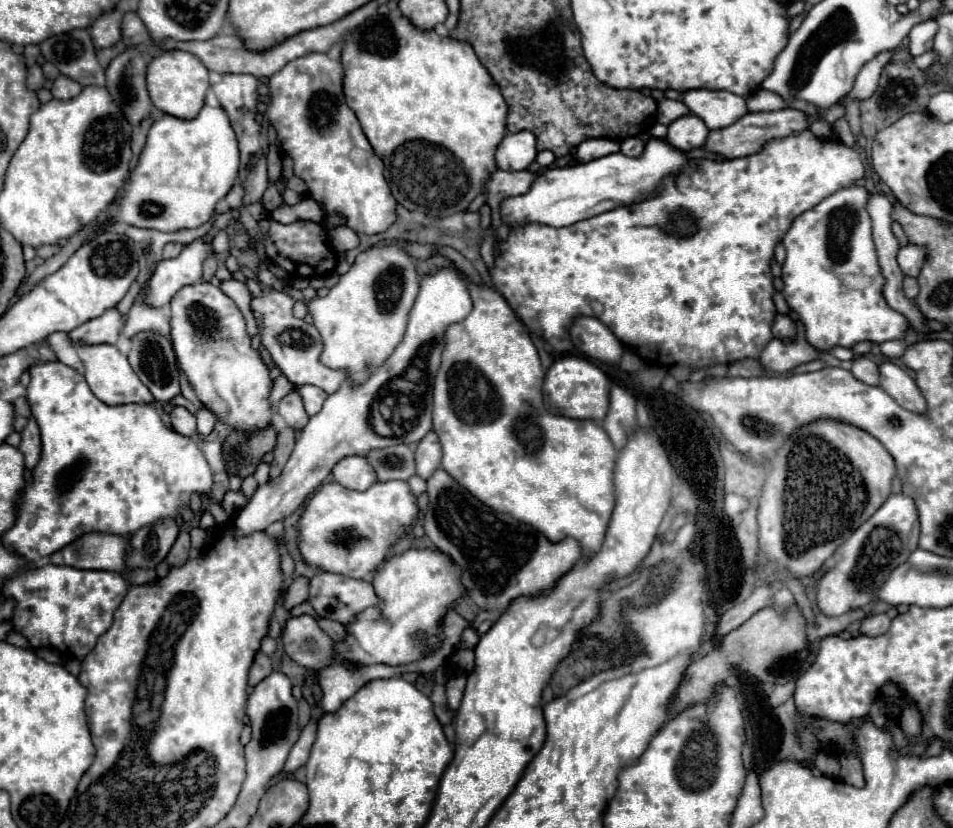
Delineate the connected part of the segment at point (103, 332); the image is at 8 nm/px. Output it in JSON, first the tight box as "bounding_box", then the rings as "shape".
{"bounding_box":[69,310,123,346],"shape":[[[107,310],[99,318],[93,318],[93,320],[81,324],[79,328],[71,330],[69,338],[71,338],[71,342],[81,344],[81,346],[115,344],[119,338],[121,324],[123,324],[123,320],[117,314],[117,310]]]}

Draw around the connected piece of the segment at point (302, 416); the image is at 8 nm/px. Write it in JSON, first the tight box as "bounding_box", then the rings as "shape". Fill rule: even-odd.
{"bounding_box":[277,390,309,430],"shape":[[[293,390],[289,392],[277,406],[279,414],[283,416],[283,420],[287,422],[287,426],[291,426],[293,430],[303,430],[303,426],[309,422],[309,416],[303,408],[303,400],[299,398],[299,394]]]}

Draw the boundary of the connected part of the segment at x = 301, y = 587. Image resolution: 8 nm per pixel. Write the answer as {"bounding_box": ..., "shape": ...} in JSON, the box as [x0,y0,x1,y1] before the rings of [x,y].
{"bounding_box":[283,578,309,610],"shape":[[[295,578],[283,596],[283,608],[285,610],[295,608],[297,604],[307,600],[307,594],[309,594],[309,580],[307,578]]]}

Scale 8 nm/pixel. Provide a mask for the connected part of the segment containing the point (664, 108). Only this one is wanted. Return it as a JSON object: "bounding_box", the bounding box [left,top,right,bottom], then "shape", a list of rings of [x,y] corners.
{"bounding_box":[657,98,689,126],"shape":[[[665,98],[665,100],[659,102],[657,120],[659,120],[661,124],[669,126],[671,122],[675,122],[677,118],[683,118],[683,116],[687,116],[687,114],[689,114],[689,110],[687,110],[687,106],[685,106],[683,102],[675,102],[675,100]]]}

